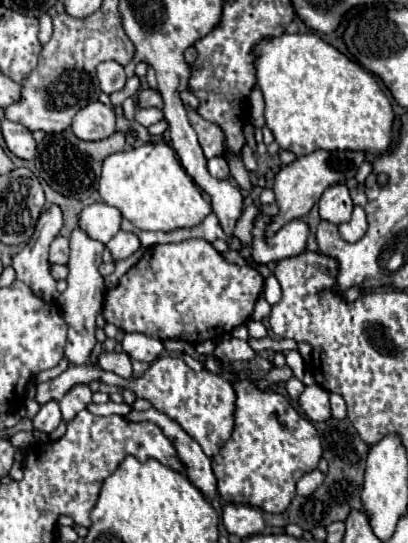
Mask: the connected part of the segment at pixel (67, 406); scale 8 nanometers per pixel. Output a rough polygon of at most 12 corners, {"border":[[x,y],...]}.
{"border":[[78,384],[60,400],[64,422],[70,422],[92,402],[86,384]]}

